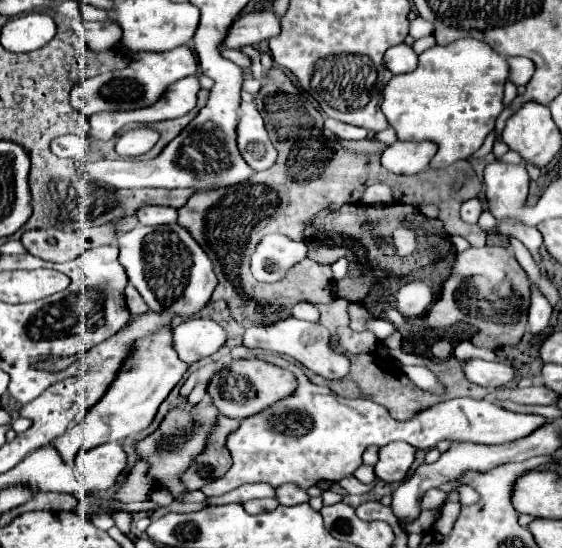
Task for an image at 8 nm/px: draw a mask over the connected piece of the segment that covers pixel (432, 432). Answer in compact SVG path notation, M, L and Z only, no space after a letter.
M272 355L270 361L296 375L296 393L258 415L240 421L240 427L228 435L228 451L234 463L224 477L204 485L202 493L206 497L224 495L240 485L258 481L270 483L272 487L296 483L304 489L320 479L340 481L362 465L362 453L370 445L382 447L392 441L404 441L416 449L432 449L440 441L506 443L526 437L546 423L544 417L518 415L484 399L450 399L422 409L406 421L396 421L386 407L372 399L342 399L328 387L310 383L298 365L278 355Z

